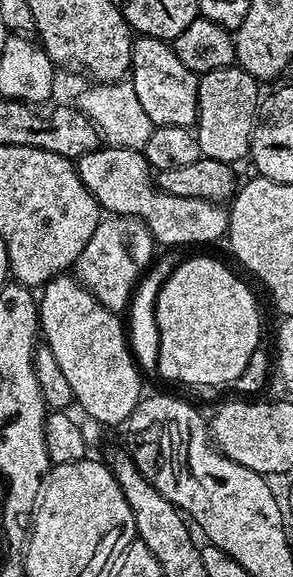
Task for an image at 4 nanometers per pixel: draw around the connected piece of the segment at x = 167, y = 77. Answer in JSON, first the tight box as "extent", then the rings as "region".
{"extent":[130,35,200,128],"region":[[[137,35],[132,42],[130,81],[139,103],[146,110],[150,122],[157,128],[182,126],[192,128],[198,114],[198,82],[200,76],[191,72],[178,58],[167,40]]]}

